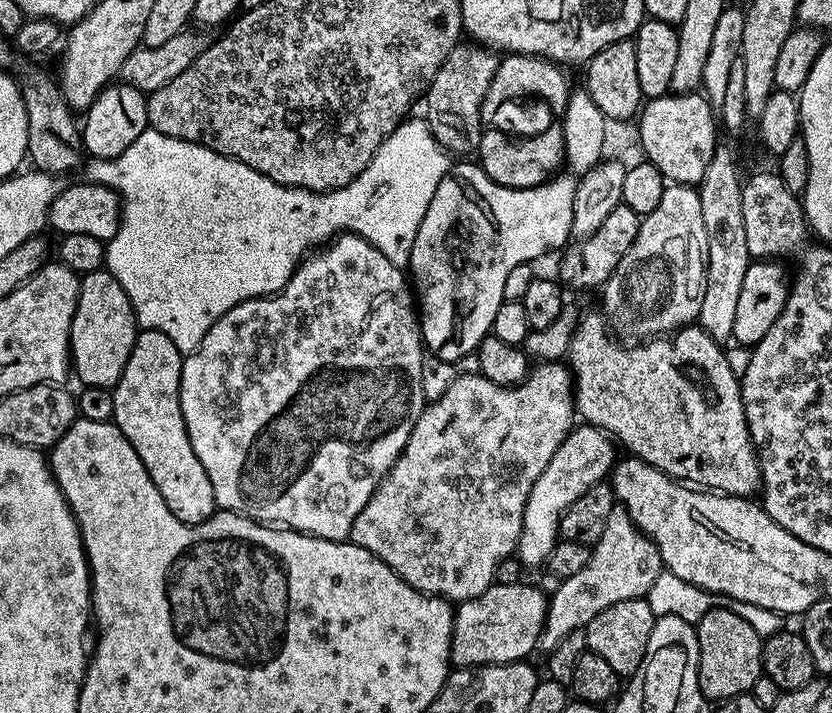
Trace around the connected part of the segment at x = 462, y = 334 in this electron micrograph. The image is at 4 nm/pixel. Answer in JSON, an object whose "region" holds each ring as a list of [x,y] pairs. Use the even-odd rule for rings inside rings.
{"region":[[[479,163],[456,164],[438,182],[434,198],[426,210],[418,238],[410,254],[410,280],[418,297],[420,335],[425,349],[447,364],[463,362],[492,331],[494,314],[505,302],[506,278],[514,266],[532,264],[547,252],[563,249],[569,243],[577,177],[557,175],[533,188],[507,188],[494,182],[480,169]]]}

